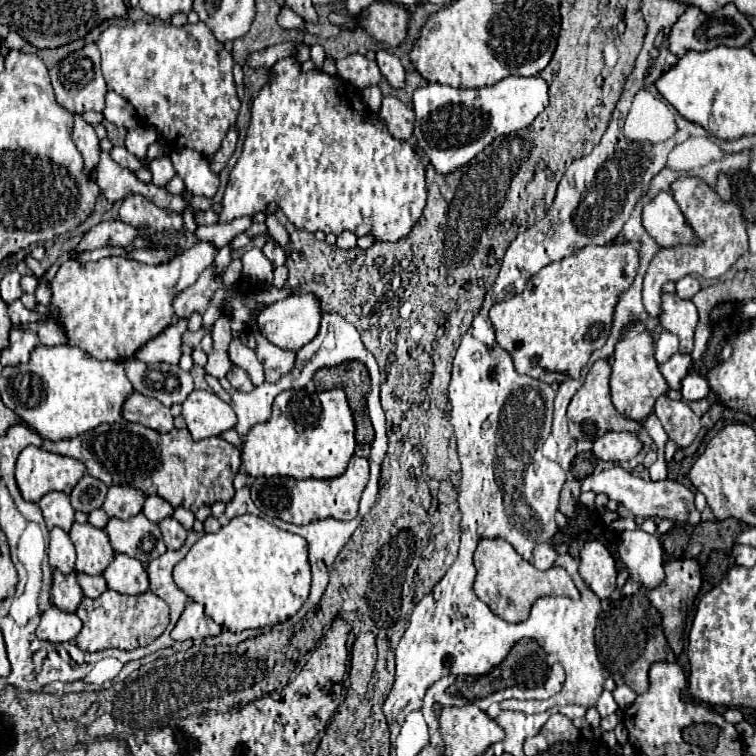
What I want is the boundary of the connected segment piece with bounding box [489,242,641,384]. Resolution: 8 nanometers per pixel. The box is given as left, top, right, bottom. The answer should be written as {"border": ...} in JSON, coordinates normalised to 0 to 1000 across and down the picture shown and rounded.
{"border":[[[845,320],[774,325],[758,339],[721,352],[689,389],[649,407],[647,418],[657,452],[679,471],[687,495],[700,495],[724,508],[766,500],[782,466],[798,455],[798,447],[803,450],[819,392],[840,370],[845,328]]]}

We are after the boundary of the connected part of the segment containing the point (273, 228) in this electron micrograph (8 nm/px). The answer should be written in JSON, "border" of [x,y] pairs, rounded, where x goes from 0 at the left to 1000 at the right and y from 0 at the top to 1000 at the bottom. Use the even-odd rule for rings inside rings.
{"border":[[[353,283],[353,291],[351,291],[353,302],[356,302],[356,310],[361,317],[366,317],[372,325],[380,325],[382,323],[382,307],[377,304],[374,296],[369,296],[369,291],[358,283]]]}

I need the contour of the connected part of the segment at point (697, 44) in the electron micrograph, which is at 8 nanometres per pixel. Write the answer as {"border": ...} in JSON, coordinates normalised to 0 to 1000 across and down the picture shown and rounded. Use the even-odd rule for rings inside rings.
{"border":[[[962,5],[943,19],[933,19],[922,8],[911,8],[888,40],[885,66],[901,77],[901,71],[909,71],[911,66],[940,66],[940,63],[948,63],[954,58],[980,63],[980,61],[991,61],[991,56],[996,56],[996,45],[999,45],[996,32],[970,5]]]}

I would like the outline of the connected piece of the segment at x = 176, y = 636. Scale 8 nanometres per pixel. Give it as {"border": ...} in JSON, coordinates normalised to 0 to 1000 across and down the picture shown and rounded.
{"border":[[[253,796],[245,810],[239,812],[234,828],[226,833],[229,847],[269,847],[274,841],[287,841],[292,836],[292,828],[287,828],[279,817],[269,812],[269,802],[261,796]]]}

